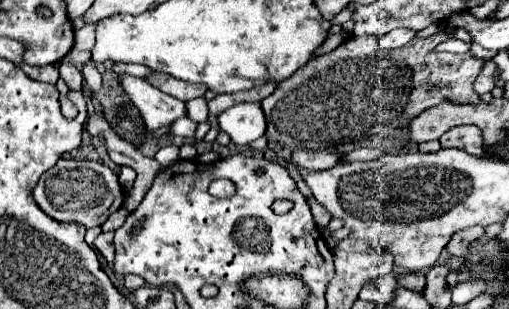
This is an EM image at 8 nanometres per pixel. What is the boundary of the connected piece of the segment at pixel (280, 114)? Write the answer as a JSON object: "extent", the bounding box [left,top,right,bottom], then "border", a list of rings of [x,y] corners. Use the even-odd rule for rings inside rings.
{"extent":[262,31,482,149],"border":[[[440,31],[428,39],[414,37],[400,49],[384,51],[378,45],[376,37],[350,37],[334,51],[320,55],[300,67],[290,79],[282,81],[276,91],[262,101],[266,115],[266,137],[268,141],[278,141],[294,149],[330,149],[342,143],[360,141],[372,135],[384,135],[396,143],[408,143],[408,123],[412,117],[420,115],[424,109],[434,107],[442,101],[454,103],[478,103],[478,95],[472,89],[478,71],[482,71],[482,59],[476,59],[472,53],[449,54],[434,51],[438,43],[450,39],[450,33]]]}

